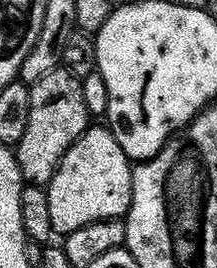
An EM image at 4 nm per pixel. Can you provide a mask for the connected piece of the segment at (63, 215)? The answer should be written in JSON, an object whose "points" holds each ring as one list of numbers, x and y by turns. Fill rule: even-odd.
{"points":[[90,126,76,142,63,154,55,174,50,178,45,193,51,213,51,226,54,233,64,234,71,230,79,230,79,226,87,226,100,220,115,220,124,217,131,202,131,182,133,181,133,164,129,155,115,142,115,134,108,126]]}

